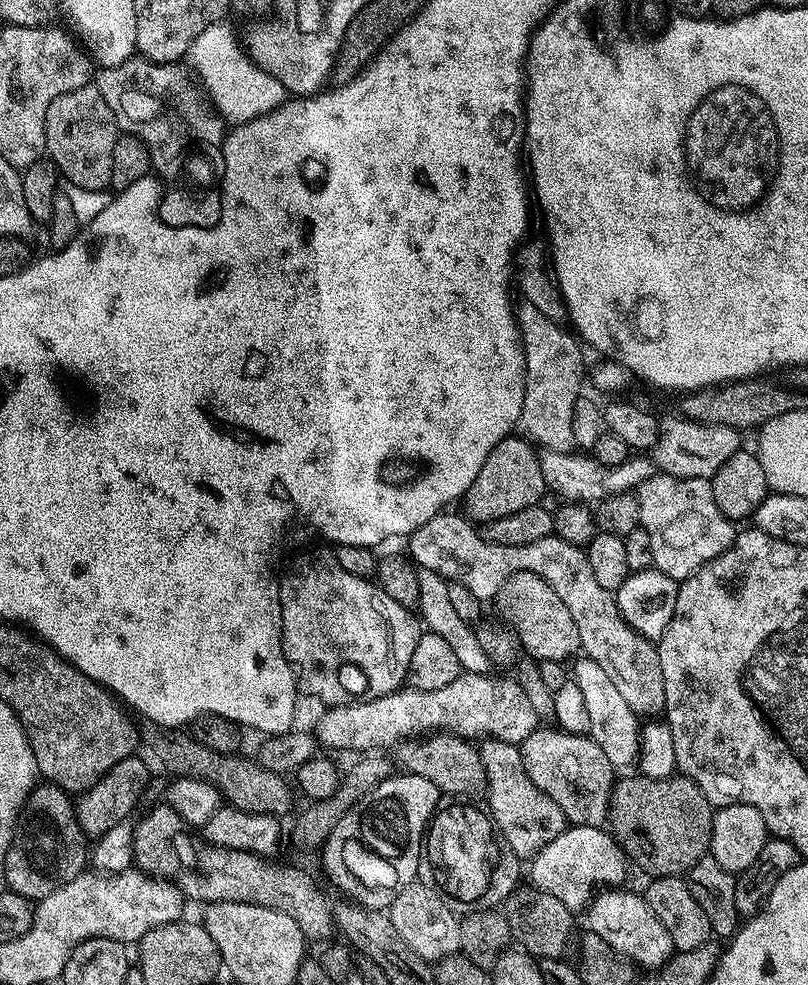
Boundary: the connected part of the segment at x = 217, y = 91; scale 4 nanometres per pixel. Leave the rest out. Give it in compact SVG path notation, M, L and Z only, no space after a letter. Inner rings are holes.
M218 23L202 30L202 34L198 34L196 41L191 44L186 60L187 63L190 62L195 70L193 73L199 77L202 84L204 79L203 87L211 107L221 120L235 126L273 112L279 104L284 103L286 93L282 82L266 74L257 64L253 64L241 41L239 44L238 41L232 40L231 30L224 27L223 23Z

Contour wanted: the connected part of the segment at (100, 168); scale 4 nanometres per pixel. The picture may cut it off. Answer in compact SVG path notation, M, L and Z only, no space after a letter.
M89 86L70 90L70 94L62 94L50 102L50 110L46 110L46 156L56 165L59 175L64 180L74 182L74 186L86 186L86 190L105 190L112 183L114 170L114 142L118 135L116 119L106 106L106 98L102 98L99 87Z

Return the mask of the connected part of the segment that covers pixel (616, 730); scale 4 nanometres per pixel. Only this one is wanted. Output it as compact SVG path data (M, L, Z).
M580 658L575 661L575 664L574 681L582 690L587 713L590 714L590 737L602 748L606 757L610 758L610 762L616 770L631 769L628 767L631 764L633 767L641 754L641 721L636 712L630 710L630 706L626 706L626 698L622 698L621 692L614 687L614 682L610 682L606 670L602 670L602 666L598 666L598 662Z

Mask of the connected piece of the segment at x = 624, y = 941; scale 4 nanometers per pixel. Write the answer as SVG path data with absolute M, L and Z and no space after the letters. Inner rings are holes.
M606 890L593 899L586 909L587 927L594 934L598 934L598 938L602 938L606 946L631 960L637 969L660 968L674 954L670 934L666 934L666 926L662 926L662 922L654 918L654 910L650 910L643 895L636 893L635 896L632 892L620 891L624 890Z

